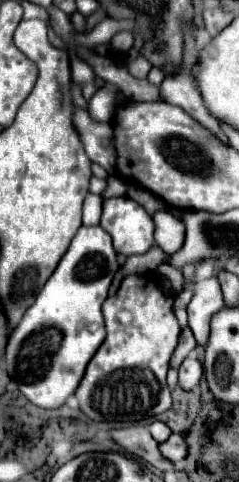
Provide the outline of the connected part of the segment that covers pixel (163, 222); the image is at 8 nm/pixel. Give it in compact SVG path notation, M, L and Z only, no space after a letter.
M158 211L158 217L154 217L154 223L156 223L156 245L166 255L178 253L184 241L184 223L168 211Z

